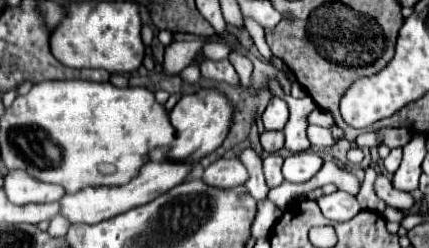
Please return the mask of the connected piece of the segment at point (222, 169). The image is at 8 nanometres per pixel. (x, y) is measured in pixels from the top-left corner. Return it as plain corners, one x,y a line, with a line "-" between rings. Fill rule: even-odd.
218,159
212,165
208,165
202,173
202,181
210,187
218,189
230,189
238,187
248,179
246,167
240,163
240,159

